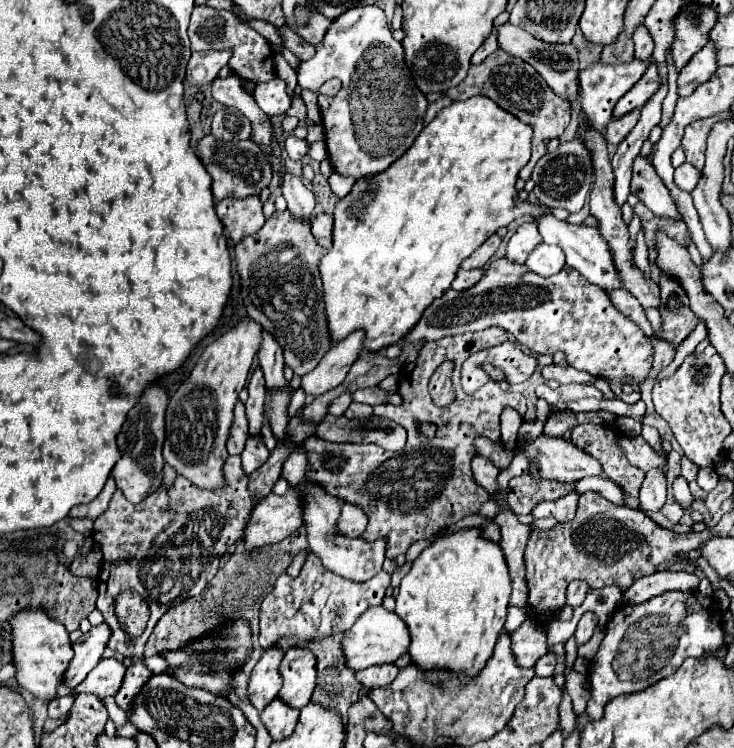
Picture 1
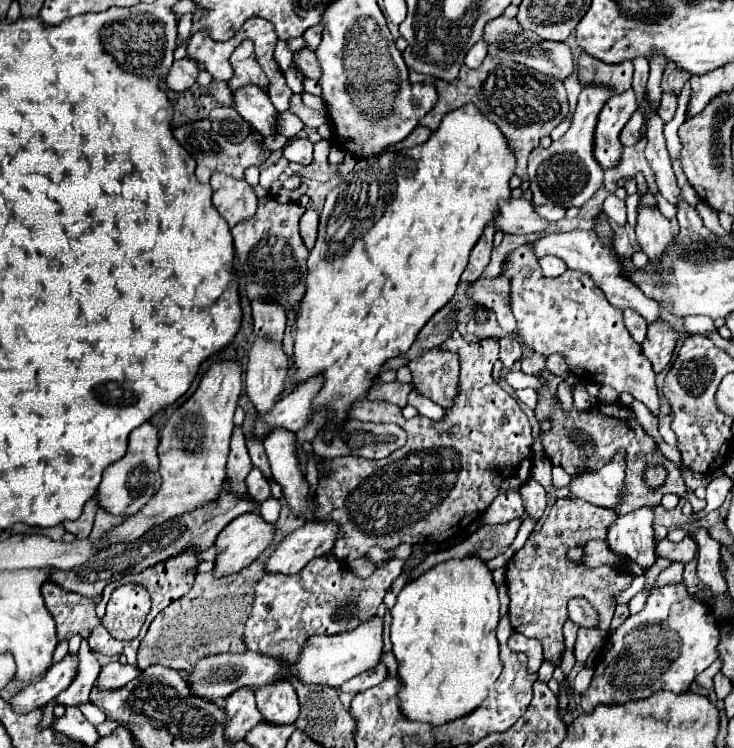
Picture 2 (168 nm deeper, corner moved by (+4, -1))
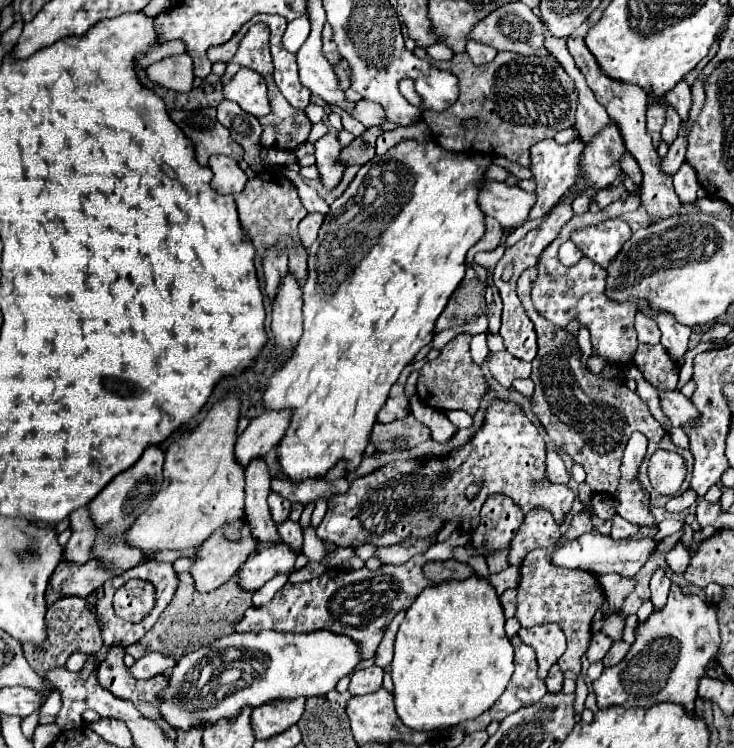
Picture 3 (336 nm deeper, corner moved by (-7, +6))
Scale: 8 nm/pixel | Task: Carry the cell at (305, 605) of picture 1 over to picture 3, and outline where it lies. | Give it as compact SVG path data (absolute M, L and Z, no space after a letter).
M453 530L453 534L435 546L431 546L425 554L411 558L401 566L379 566L377 570L361 568L355 572L343 572L343 582L337 576L323 574L303 584L285 584L271 602L263 606L251 606L247 614L237 622L235 632L261 632L261 630L279 630L279 632L313 632L313 630L329 630L333 634L343 634L359 646L367 660L373 658L375 648L379 646L387 626L395 618L397 612L407 610L413 600L427 588L435 586L435 582L423 576L421 566L433 558L449 560L453 558L453 550L457 546L465 546L471 540L471 534L465 530Z

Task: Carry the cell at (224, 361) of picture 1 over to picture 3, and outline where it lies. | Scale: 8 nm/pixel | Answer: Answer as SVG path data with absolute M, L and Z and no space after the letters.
M237 392L227 394L219 400L207 414L207 418L187 436L173 442L165 452L163 464L163 484L159 494L149 504L137 522L127 532L127 542L139 546L145 552L157 550L185 550L199 546L215 530L223 528L223 536L231 542L239 542L243 528L243 498L245 498L245 476L235 460L235 440L237 440L237 418L239 418L239 398Z

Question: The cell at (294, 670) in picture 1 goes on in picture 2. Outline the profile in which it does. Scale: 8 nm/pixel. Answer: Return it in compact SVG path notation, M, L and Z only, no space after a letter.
M276 681L276 685L264 685L264 689L256 691L256 703L262 719L268 723L294 723L300 711L292 681Z

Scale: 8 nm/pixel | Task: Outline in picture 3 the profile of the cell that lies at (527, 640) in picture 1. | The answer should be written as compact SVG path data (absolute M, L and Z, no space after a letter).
M543 624L543 626L533 626L533 628L521 628L517 632L517 636L537 652L537 662L539 662L539 674L537 676L541 680L545 680L547 670L565 652L563 630L555 624Z

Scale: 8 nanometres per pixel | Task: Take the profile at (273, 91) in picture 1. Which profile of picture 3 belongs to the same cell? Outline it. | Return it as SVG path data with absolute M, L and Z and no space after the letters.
M239 70L225 86L223 96L227 100L237 102L245 112L253 114L255 118L263 118L271 112L269 100L267 100L267 88L259 74L253 70Z

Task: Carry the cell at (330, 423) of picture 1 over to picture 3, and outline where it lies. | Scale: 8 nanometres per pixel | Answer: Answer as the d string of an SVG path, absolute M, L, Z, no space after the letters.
M413 414L389 422L389 424L375 424L371 432L371 444L383 452L391 450L411 450L413 446L425 442L431 438L431 430L417 422Z

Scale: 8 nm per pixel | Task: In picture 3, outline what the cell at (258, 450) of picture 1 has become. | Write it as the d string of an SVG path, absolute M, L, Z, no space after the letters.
M269 494L269 508L271 508L271 516L273 516L273 522L279 526L283 524L287 518L289 518L289 510L291 510L291 502L283 500L281 496L277 494Z

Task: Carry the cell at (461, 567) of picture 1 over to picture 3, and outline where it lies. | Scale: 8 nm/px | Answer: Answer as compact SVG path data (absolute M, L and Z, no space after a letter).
M471 576L463 582L457 582L457 580L451 580L451 582L443 582L439 586L431 586L431 588L425 588L417 600L411 604L411 608L407 610L405 614L405 620L401 622L399 630L397 630L397 638L395 638L395 656L393 656L393 662L391 662L391 678L393 678L393 684L395 684L395 690L393 690L393 698L395 698L395 710L397 710L397 716L401 718L401 722L411 728L411 730L419 730L419 732L431 732L431 730L447 730L447 728L453 728L465 720L471 720L471 718L477 718L481 716L485 710L489 710L495 700L505 692L505 686L507 682L511 680L511 674L513 674L513 646L505 634L505 616L503 616L503 608L501 608L501 602L499 602L499 596L497 592L493 590L493 586L489 586L487 580L479 580L477 576Z

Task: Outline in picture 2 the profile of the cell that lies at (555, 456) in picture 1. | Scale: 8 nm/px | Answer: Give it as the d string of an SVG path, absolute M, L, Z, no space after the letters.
M616 453L610 463L596 469L596 473L574 473L570 475L568 491L588 503L600 507L614 507L618 493L624 483L624 453Z

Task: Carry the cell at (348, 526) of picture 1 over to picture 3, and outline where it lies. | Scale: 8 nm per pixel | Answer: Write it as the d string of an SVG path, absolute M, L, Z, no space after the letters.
M277 544L269 548L257 548L253 556L237 572L237 584L241 590L257 592L275 574L289 572L299 554L295 554L287 544Z

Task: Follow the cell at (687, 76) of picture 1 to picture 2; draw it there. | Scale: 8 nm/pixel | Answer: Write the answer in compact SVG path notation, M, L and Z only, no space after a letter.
M662 93L662 103L658 109L658 115L662 117L662 121L670 121L674 117L674 111L678 107L678 95L676 93Z

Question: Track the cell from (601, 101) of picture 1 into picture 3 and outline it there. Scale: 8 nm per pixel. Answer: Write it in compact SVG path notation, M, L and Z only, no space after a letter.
M545 140L545 142L539 142L535 146L531 146L531 174L533 174L533 180L537 184L537 190L535 190L535 196L537 196L537 202L535 206L531 208L531 214L527 220L535 220L535 218L541 218L545 216L557 202L559 198L575 184L577 176L579 176L579 156L583 152L585 144L581 140L575 140L571 144L557 144L555 140Z

